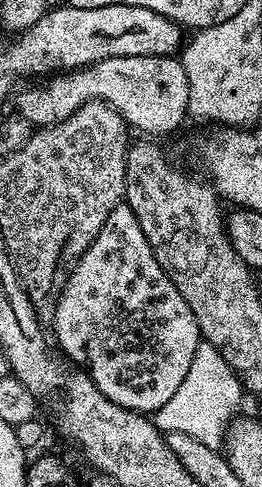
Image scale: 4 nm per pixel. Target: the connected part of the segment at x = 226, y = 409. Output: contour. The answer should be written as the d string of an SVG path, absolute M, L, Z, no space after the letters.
M200 342L197 353L193 353L193 365L189 365L189 373L185 373L185 381L181 381L177 393L173 393L173 397L169 397L169 401L165 401L165 405L161 405L161 409L154 412L153 422L164 433L185 433L204 445L219 449L224 446L227 426L231 424L236 414L235 406L242 401L243 395L245 396L245 388L235 376L234 369L225 361L225 357L221 357L221 353L213 349L213 345Z

